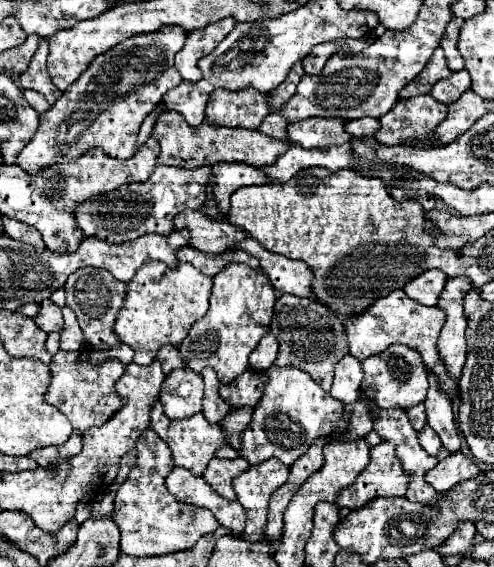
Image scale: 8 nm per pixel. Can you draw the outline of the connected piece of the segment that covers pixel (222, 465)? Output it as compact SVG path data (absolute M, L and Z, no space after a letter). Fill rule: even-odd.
M215 458L215 460L211 460L211 464L207 466L203 478L205 478L205 482L207 482L217 494L221 494L221 496L227 498L227 500L235 500L237 496L235 496L235 492L233 492L231 480L233 480L239 472L243 472L243 470L247 470L247 468L249 468L249 464L247 464L247 460L243 460L243 458L235 458L235 460L219 460L219 458Z

